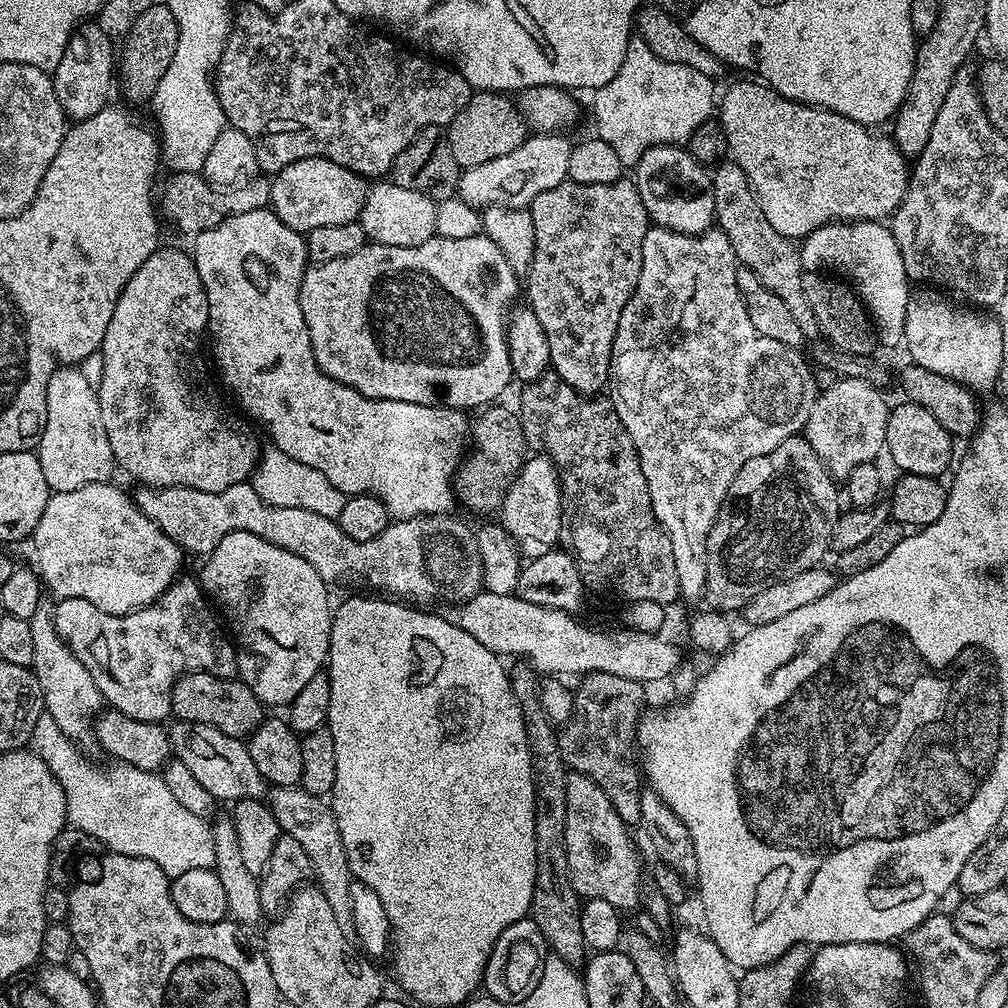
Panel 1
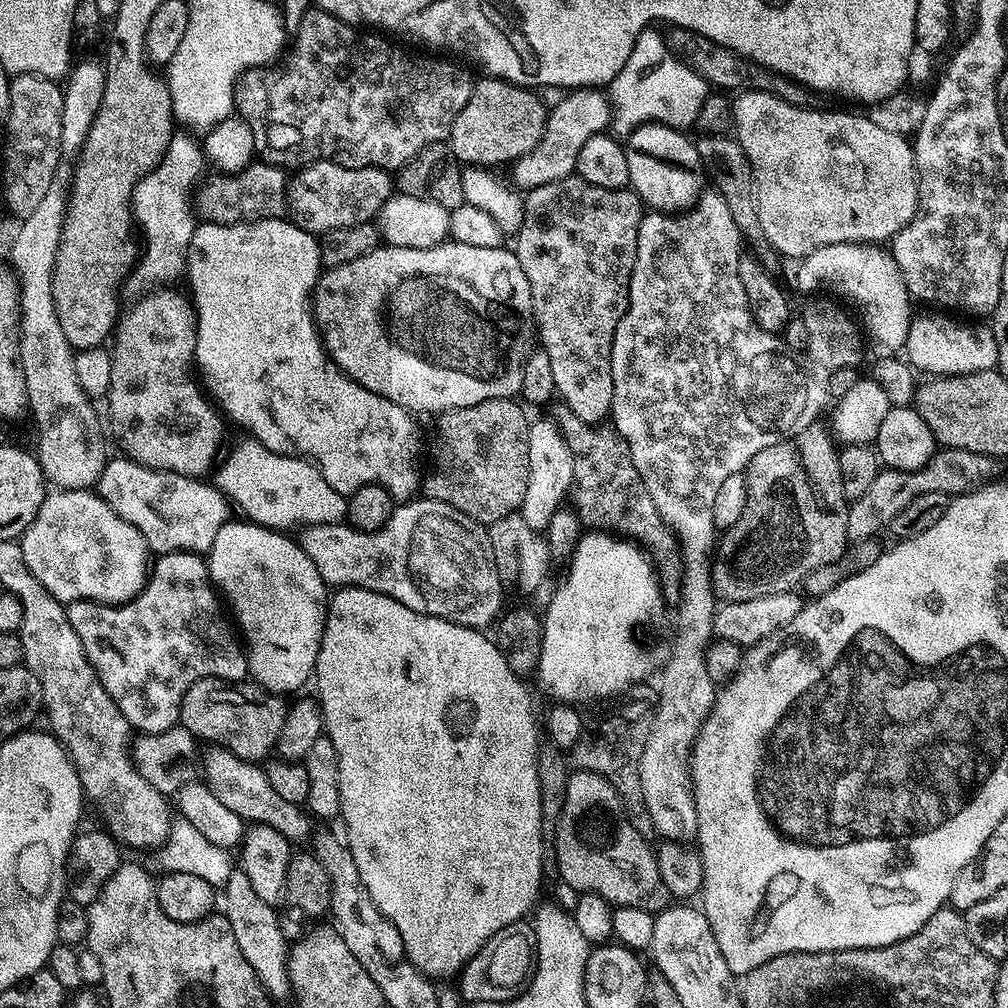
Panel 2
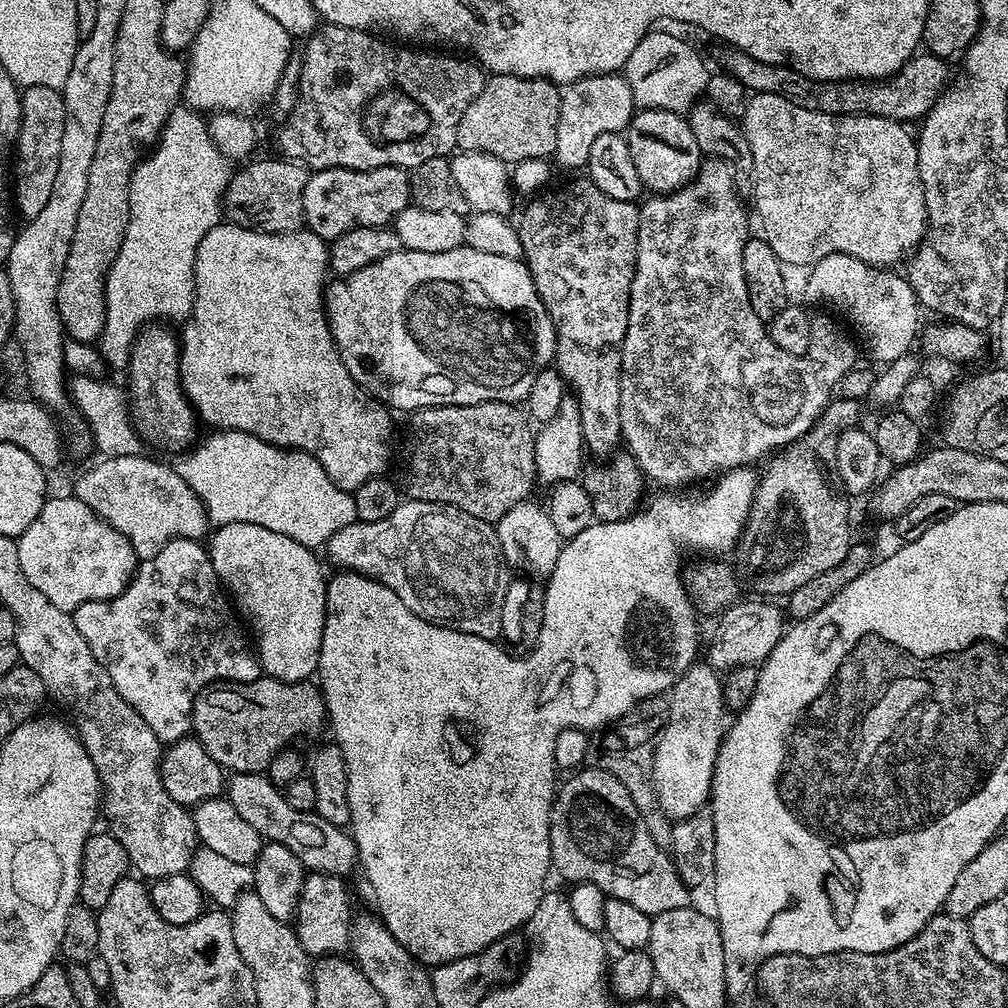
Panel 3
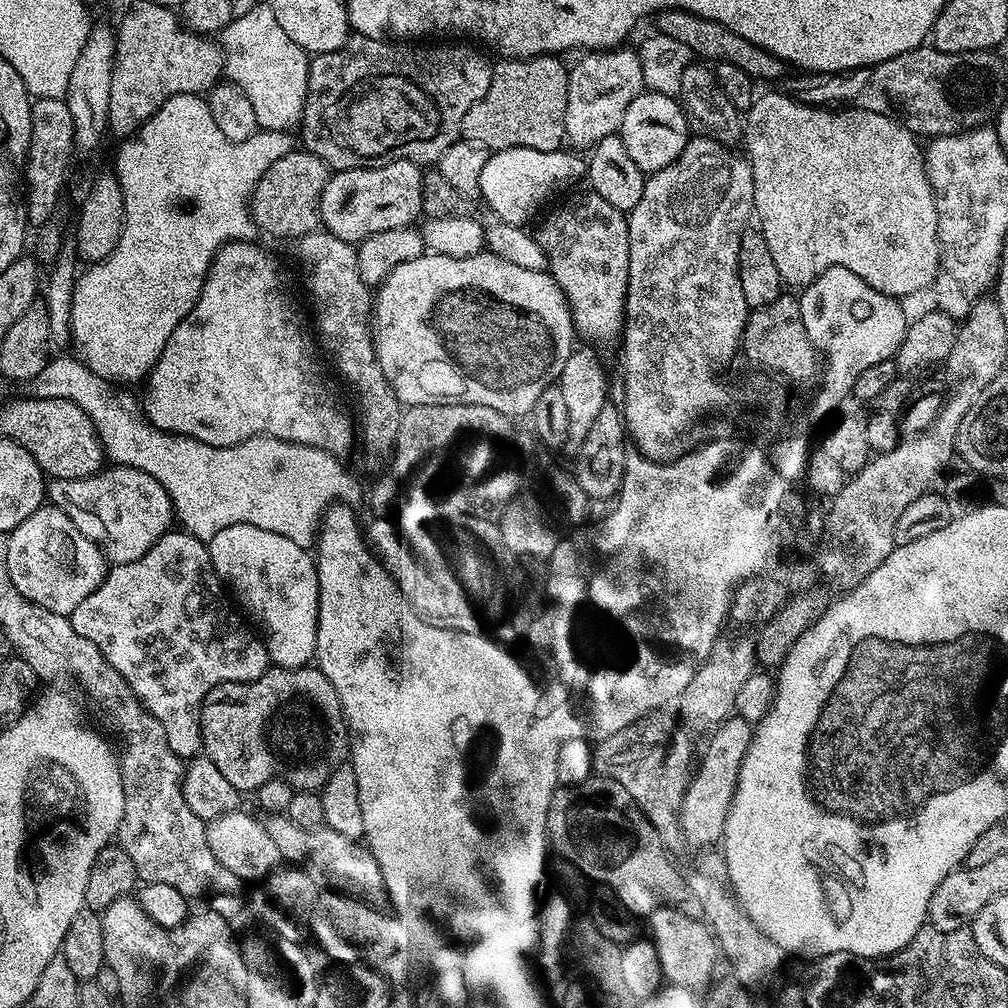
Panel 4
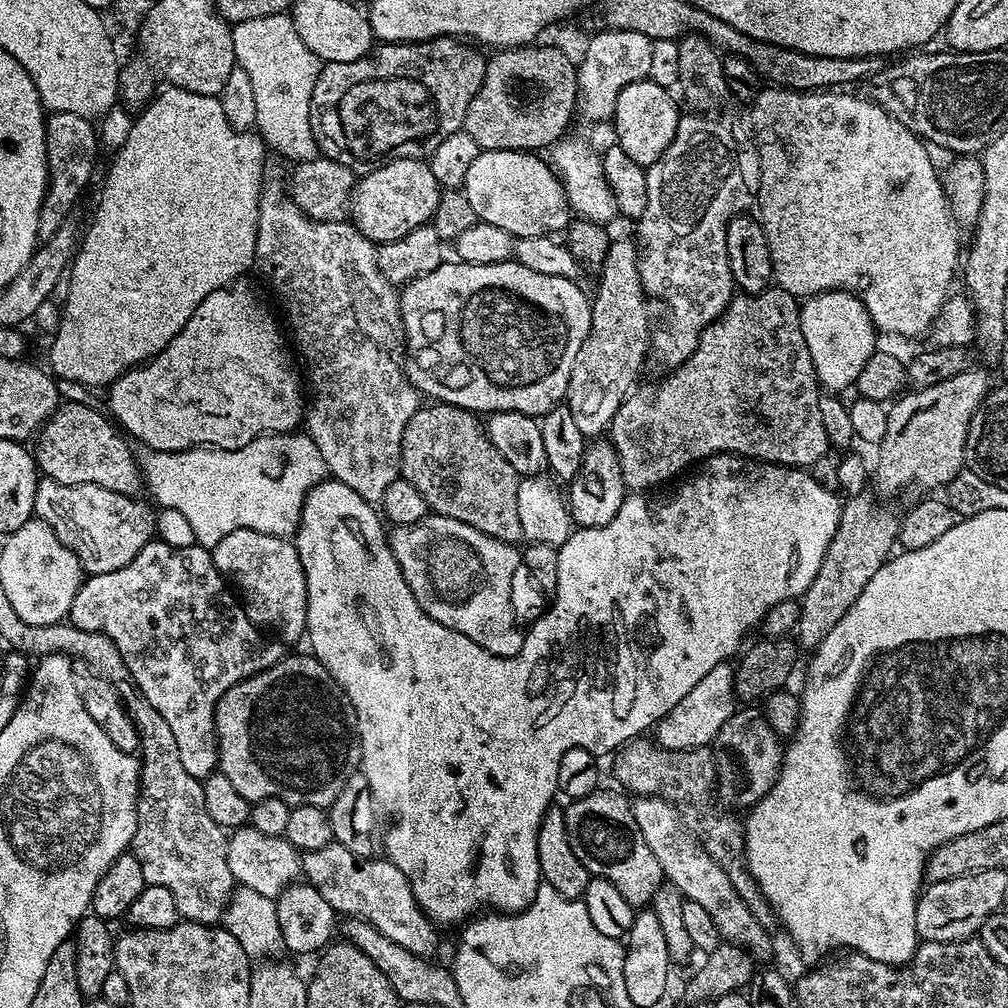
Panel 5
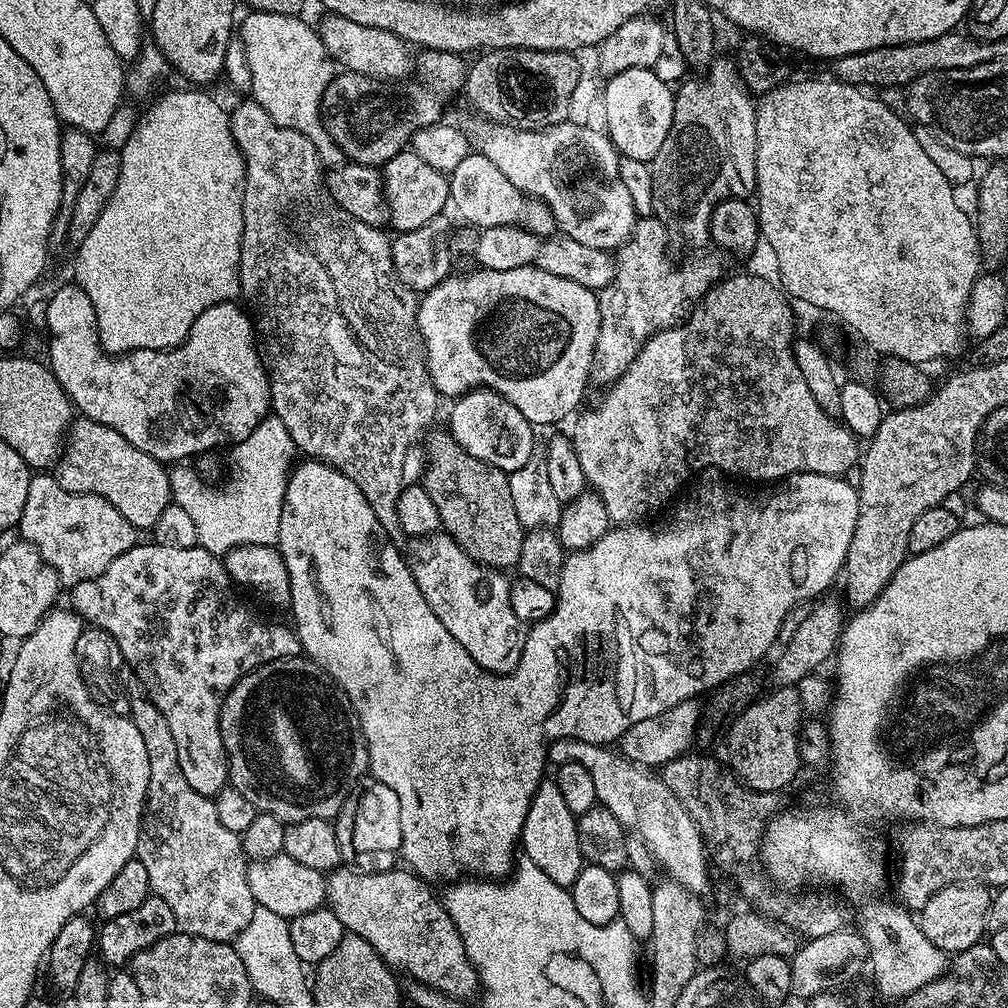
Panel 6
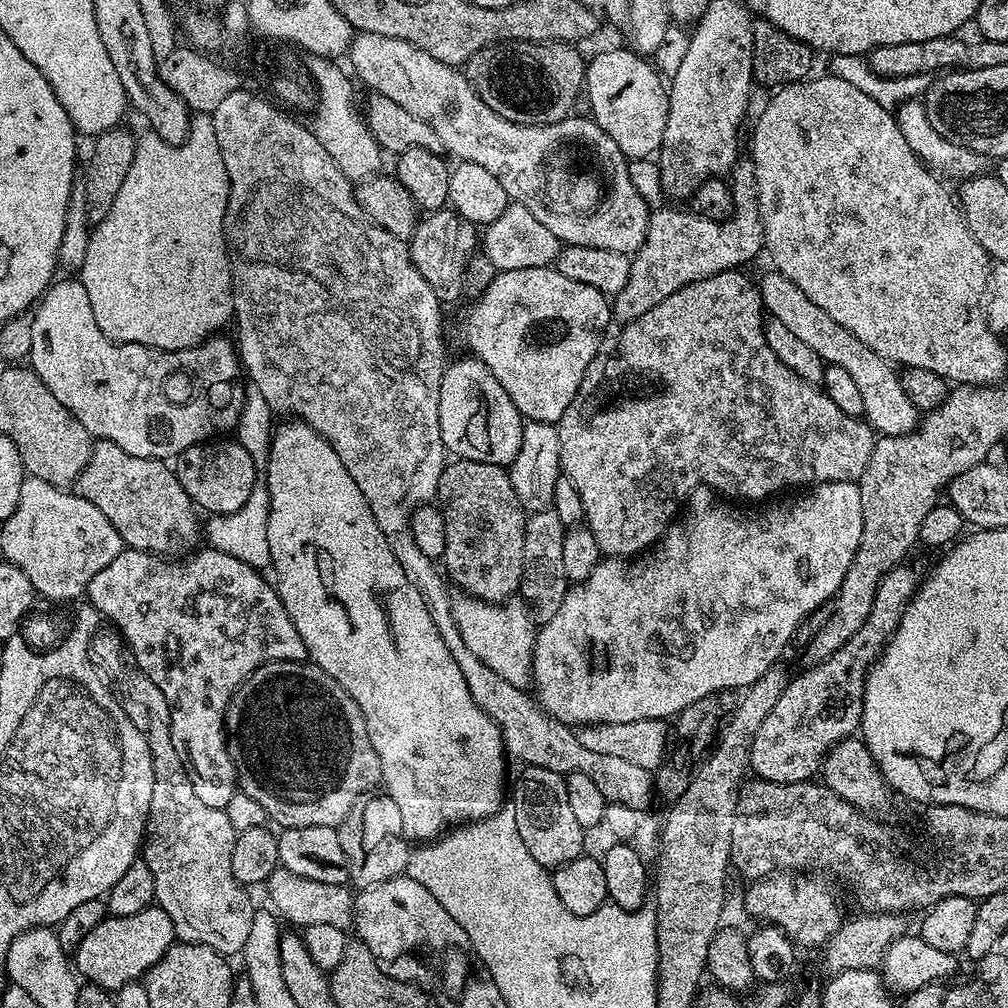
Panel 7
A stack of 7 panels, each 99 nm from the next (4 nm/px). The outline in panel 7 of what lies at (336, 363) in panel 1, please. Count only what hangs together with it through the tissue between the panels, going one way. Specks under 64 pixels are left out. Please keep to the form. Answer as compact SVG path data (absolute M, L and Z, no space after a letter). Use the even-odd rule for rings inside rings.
M549 266L547 268L531 268L530 270L497 272L494 280L490 282L490 286L486 287L485 292L477 297L471 306L473 308L469 310L468 317L464 320L464 340L468 343L467 351L477 360L482 361L492 371L494 378L498 378L502 382L506 394L510 394L510 402L514 402L514 406L520 411L521 417L525 421L537 420L547 424L559 422L562 414L566 414L566 406L570 406L574 394L578 394L578 386L582 382L590 362L597 359L598 353L601 351L601 349L599 350L600 339L603 338L604 331L608 328L608 320L613 319L609 297L594 290L594 286L586 286L583 282L574 282L571 278L566 278L566 274L562 274L554 266Z

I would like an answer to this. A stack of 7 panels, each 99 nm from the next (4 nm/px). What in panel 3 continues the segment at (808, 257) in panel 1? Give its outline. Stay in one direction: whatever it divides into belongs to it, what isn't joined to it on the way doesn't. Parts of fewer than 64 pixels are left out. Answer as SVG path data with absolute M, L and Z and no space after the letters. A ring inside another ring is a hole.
M832 252L822 258L811 265L809 272L812 273L804 284L805 298L812 304L829 304L833 313L841 312L864 339L869 354L881 360L881 365L887 366L913 351L912 343L915 340L917 343L918 329L921 327L922 308L914 290L901 273L899 276L896 270L875 268L873 264L841 252Z

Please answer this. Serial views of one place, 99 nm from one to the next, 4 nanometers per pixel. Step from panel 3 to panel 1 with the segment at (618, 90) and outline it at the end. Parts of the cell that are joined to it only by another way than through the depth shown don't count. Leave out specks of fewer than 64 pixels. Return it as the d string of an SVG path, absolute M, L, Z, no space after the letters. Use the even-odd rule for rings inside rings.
M532 134L525 140L518 150L510 150L510 154L502 154L502 158L494 158L490 162L482 162L482 166L465 168L460 174L460 186L458 195L467 204L483 210L492 208L496 204L503 208L528 208L542 190L554 190L554 186L563 184L568 179L568 167L570 166L570 154L573 141L567 140L564 134Z

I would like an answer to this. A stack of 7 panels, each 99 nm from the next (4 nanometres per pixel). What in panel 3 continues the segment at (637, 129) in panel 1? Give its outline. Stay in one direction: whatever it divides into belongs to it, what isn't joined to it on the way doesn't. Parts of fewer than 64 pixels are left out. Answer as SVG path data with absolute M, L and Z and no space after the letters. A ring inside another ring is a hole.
M653 30L634 46L634 54L630 54L624 63L622 75L630 86L632 102L637 109L657 108L687 114L692 105L707 93L710 68L682 37Z

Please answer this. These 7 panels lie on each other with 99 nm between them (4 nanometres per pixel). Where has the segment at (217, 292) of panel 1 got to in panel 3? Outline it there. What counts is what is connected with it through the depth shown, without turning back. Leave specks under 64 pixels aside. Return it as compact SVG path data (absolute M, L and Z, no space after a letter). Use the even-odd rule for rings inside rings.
M221 222L208 231L206 236L202 238L202 242L198 242L198 254L196 255L196 297L192 303L192 313L189 314L188 319L183 321L182 328L184 328L184 336L179 337L180 341L180 381L184 387L184 393L188 395L188 401L192 403L193 408L196 409L197 417L201 421L204 420L209 424L209 429L212 430L227 430L230 432L248 432L252 436L256 436L259 440L265 440L267 444L276 444L280 448L290 448L297 452L305 452L313 456L321 466L326 470L326 474L330 474L337 486L347 492L355 492L358 486L362 486L362 482L366 482L375 476L385 475L389 470L388 459L391 458L392 452L388 449L388 431L392 428L393 413L389 411L385 405L381 404L375 396L369 396L366 389L360 387L358 382L354 382L354 378L350 374L350 370L346 370L346 366L340 357L340 349L337 348L331 330L328 329L328 313L324 311L324 293L326 291L326 279L324 280L324 272L329 271L328 267L328 249L329 245L320 236L307 230L297 230L294 232L261 232L259 228L249 228L242 224L233 224L231 222Z

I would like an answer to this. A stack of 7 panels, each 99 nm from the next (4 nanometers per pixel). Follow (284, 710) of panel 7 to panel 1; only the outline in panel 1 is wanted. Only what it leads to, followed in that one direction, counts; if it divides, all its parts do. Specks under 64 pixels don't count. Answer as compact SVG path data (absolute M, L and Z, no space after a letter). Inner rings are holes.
M185 672L172 691L172 716L177 721L186 724L214 726L218 730L222 730L222 734L227 736L247 738L260 725L260 721L265 719L266 708L260 703L254 690L250 690L250 686L246 686L244 681L239 678L225 678L216 676L212 672Z

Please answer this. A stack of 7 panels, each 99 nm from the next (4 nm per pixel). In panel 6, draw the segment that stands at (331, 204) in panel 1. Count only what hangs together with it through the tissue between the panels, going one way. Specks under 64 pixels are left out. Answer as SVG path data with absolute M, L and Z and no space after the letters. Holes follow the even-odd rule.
M411 150L400 152L394 158L390 158L387 164L383 165L382 175L384 178L384 196L388 200L388 210L390 213L391 227L396 227L397 233L409 232L410 230L418 230L418 226L426 226L426 222L430 222L434 217L441 215L450 204L450 180L447 175L438 170L434 170L434 166L430 166L427 162L422 162L422 158L418 158L418 154Z

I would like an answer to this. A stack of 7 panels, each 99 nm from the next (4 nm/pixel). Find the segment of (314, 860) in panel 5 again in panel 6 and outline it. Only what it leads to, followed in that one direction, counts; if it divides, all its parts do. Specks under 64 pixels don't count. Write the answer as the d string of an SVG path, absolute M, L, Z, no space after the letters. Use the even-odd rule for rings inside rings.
M351 866L334 868L331 872L327 873L326 876L328 882L328 895L326 897L327 907L331 908L333 914L338 918L338 922L342 922L345 932L353 932L362 938L366 938L366 942L370 942L370 946L374 946L376 953L384 959L384 963L387 964L389 968L399 970L401 973L404 971L406 975L412 976L408 978L411 978L417 984L425 984L427 988L433 988L442 994L453 996L459 1000L471 1001L473 997L477 995L478 989L480 988L480 976L474 970L474 966L466 954L466 946L462 942L462 934L458 934L458 926L454 926L450 914L444 908L441 897L437 895L437 893L435 896L435 894L428 889L431 887L429 887L425 881L421 880L415 872L411 870L403 871L404 872L395 872L395 870L389 870L387 872L362 872Z

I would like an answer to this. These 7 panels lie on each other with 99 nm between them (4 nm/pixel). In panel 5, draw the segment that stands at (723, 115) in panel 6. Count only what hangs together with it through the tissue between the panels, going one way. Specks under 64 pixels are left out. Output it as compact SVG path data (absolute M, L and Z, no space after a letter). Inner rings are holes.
M712 114L681 115L674 142L666 146L658 162L646 168L646 210L642 210L638 221L640 281L645 297L661 300L668 307L668 321L650 336L651 359L665 364L668 370L680 367L690 358L705 328L717 320L732 301L734 285L726 254L726 226L730 218L747 213L760 195L760 155L753 141L732 128L730 121L714 117Z

